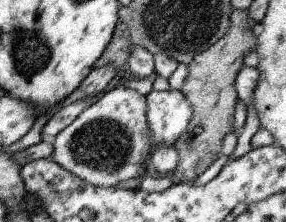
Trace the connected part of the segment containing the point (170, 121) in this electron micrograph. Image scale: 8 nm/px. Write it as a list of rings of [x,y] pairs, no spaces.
[[[180,90],[155,91],[146,95],[146,121],[150,130],[150,152],[144,161],[147,168],[149,157],[156,144],[173,144],[186,129],[190,117],[190,106]]]

